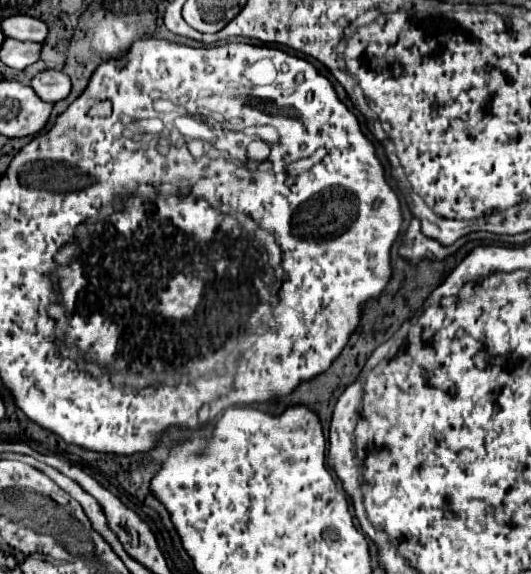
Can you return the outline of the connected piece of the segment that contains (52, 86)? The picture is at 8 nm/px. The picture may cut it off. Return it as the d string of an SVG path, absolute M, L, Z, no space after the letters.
M45 70L33 78L31 88L45 102L59 102L71 94L71 78L59 70Z

